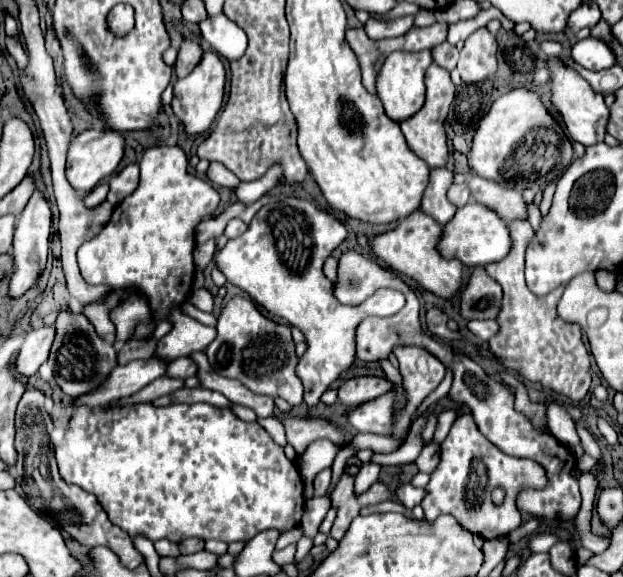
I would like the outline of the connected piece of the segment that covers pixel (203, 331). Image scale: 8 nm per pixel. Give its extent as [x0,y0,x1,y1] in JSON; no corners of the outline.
[155,308,217,362]

